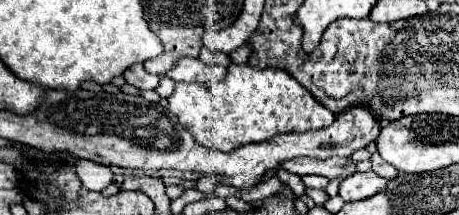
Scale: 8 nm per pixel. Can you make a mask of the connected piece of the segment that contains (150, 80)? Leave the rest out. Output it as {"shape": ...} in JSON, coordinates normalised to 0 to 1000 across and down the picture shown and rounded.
{"shape":[[[307,293],[281,312],[272,340],[268,340],[272,377],[298,414],[338,414],[346,395],[346,349],[329,349],[312,321]]]}

